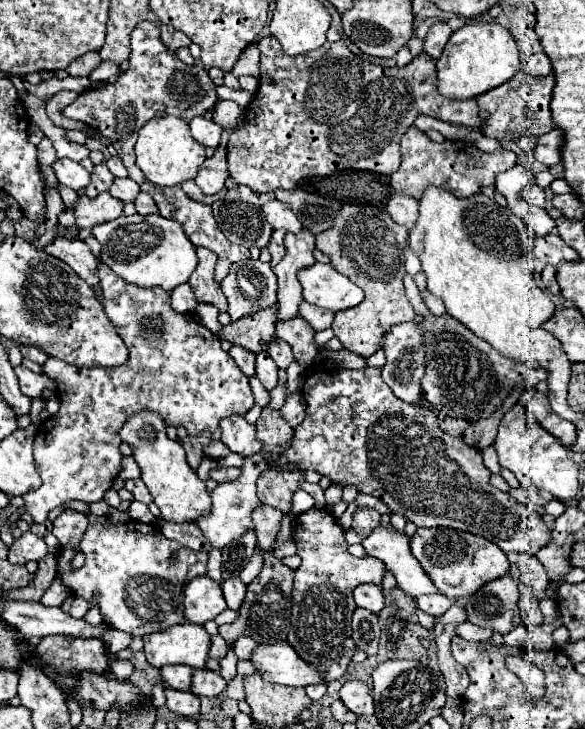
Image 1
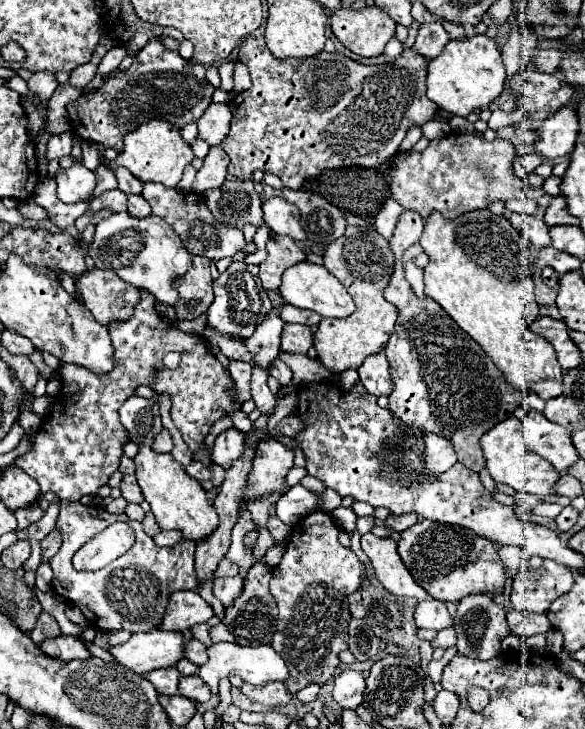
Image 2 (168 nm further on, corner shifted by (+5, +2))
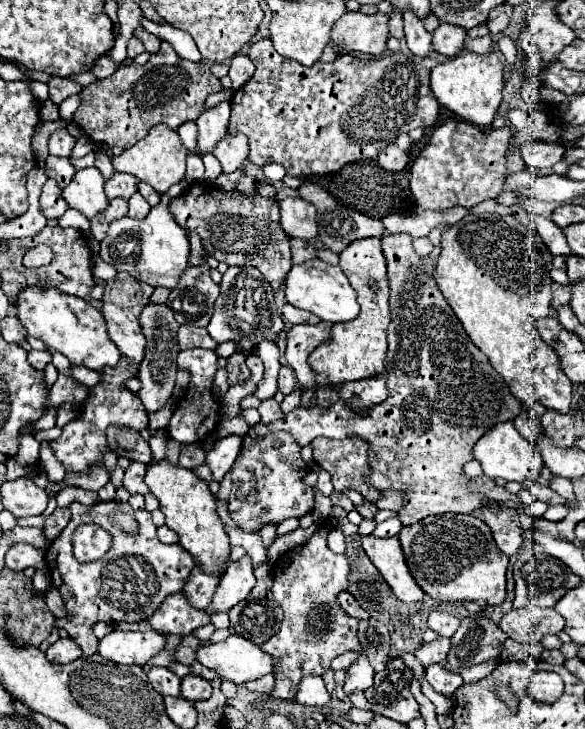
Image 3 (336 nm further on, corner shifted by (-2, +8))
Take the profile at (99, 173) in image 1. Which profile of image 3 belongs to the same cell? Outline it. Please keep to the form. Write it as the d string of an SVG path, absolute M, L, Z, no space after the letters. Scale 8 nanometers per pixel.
M114 174L106 182L106 196L108 200L114 198L130 198L138 190L138 180L132 178L132 174Z

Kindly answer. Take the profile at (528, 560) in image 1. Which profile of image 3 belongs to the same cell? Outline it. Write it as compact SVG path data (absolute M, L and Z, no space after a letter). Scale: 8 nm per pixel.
M484 506L484 508L476 510L474 516L478 516L480 520L484 520L488 524L498 548L506 556L514 556L520 552L524 530L522 530L520 520L518 520L518 510L504 508L504 506L502 508Z

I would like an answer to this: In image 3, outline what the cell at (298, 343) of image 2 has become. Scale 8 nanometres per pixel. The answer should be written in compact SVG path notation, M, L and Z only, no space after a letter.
M320 322L316 326L298 324L286 332L286 338L288 338L286 360L288 360L290 368L296 372L298 380L304 388L316 386L316 382L312 382L312 370L308 370L306 360L322 342L328 342L332 338L330 328L332 328L332 324Z

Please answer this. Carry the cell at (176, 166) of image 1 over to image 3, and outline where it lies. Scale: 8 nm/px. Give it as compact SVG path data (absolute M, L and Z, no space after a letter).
M156 124L132 148L124 150L120 156L114 156L112 164L114 164L114 170L116 172L132 174L138 180L150 184L158 194L164 194L170 186L178 184L184 178L184 172L186 172L186 156L188 156L188 150L182 146L176 130L170 130L164 124Z

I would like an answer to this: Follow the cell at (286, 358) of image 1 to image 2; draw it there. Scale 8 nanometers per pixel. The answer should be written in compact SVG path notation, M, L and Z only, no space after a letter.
M273 360L273 362L271 362L271 366L269 366L269 374L271 374L273 378L277 378L281 386L289 384L289 382L291 382L291 378L293 378L293 372L291 372L291 370L289 370L289 366L287 366L287 364L283 364L281 360Z

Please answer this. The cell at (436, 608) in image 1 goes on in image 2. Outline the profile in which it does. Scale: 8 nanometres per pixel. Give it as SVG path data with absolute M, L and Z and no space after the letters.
M427 598L427 600L417 602L415 622L419 628L431 628L431 630L439 632L443 628L449 628L453 624L453 618L441 600Z

